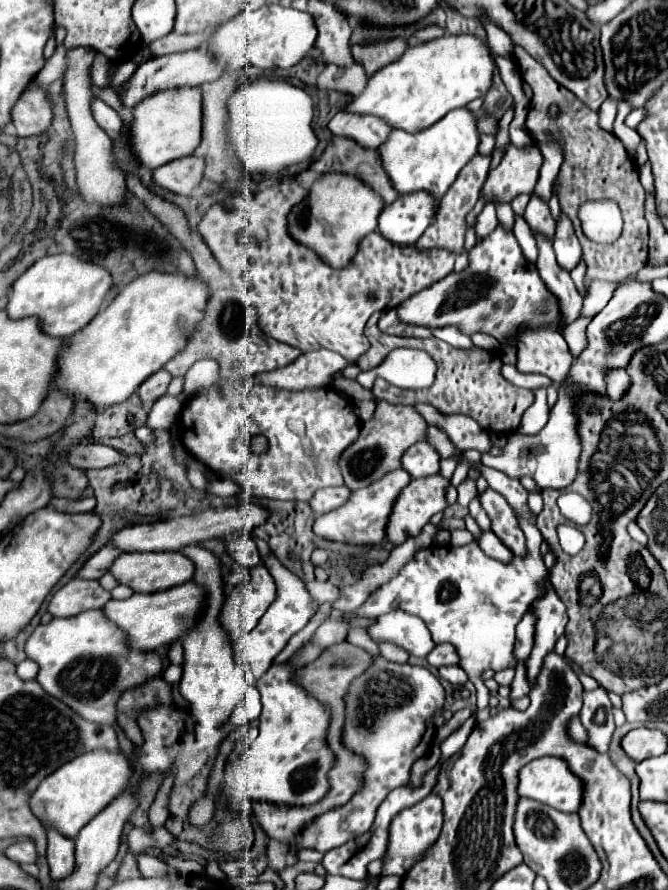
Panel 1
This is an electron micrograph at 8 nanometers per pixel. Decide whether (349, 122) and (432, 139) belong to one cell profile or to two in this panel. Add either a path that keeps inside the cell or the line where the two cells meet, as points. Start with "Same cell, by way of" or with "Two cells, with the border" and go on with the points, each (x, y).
Two cells, with the border (377, 148), (388, 140), (388, 137), (391, 135), (391, 132), (393, 131), (393, 128)

